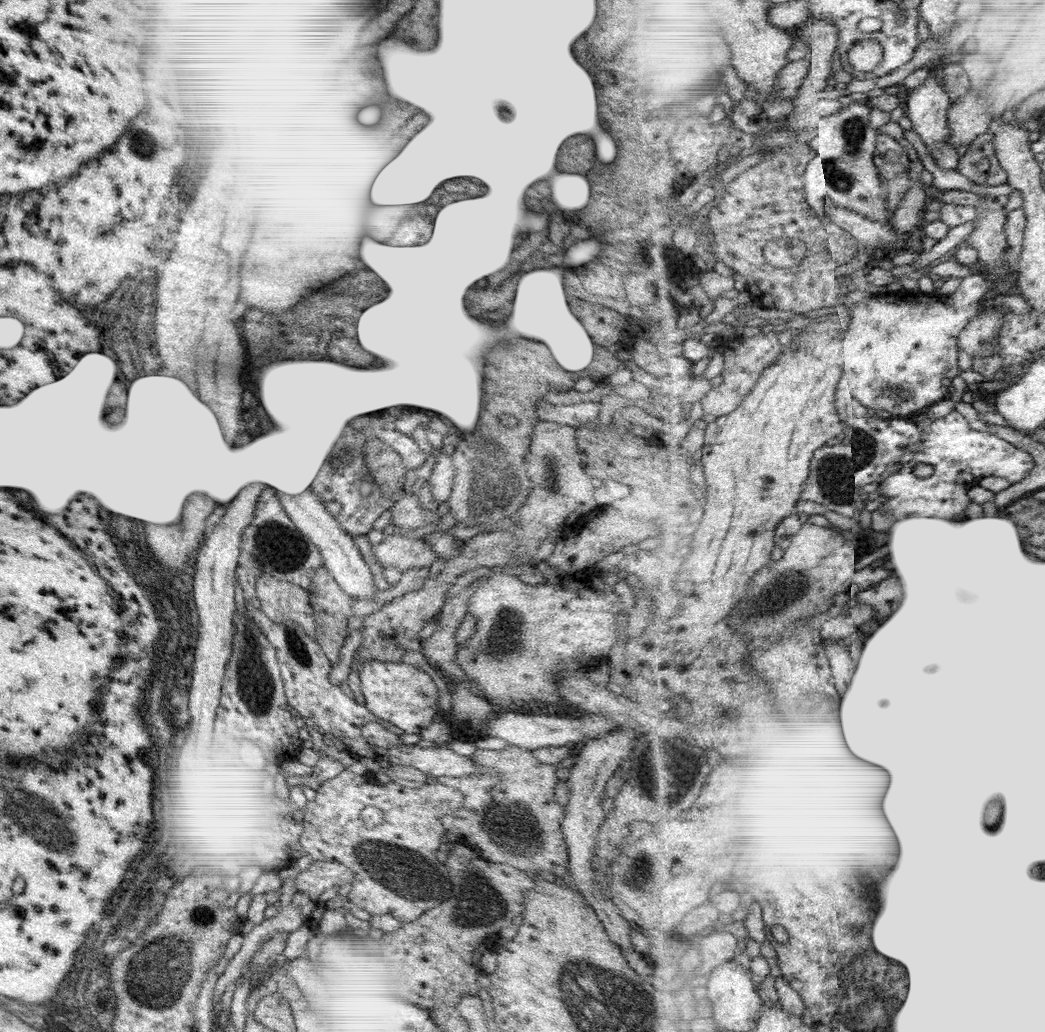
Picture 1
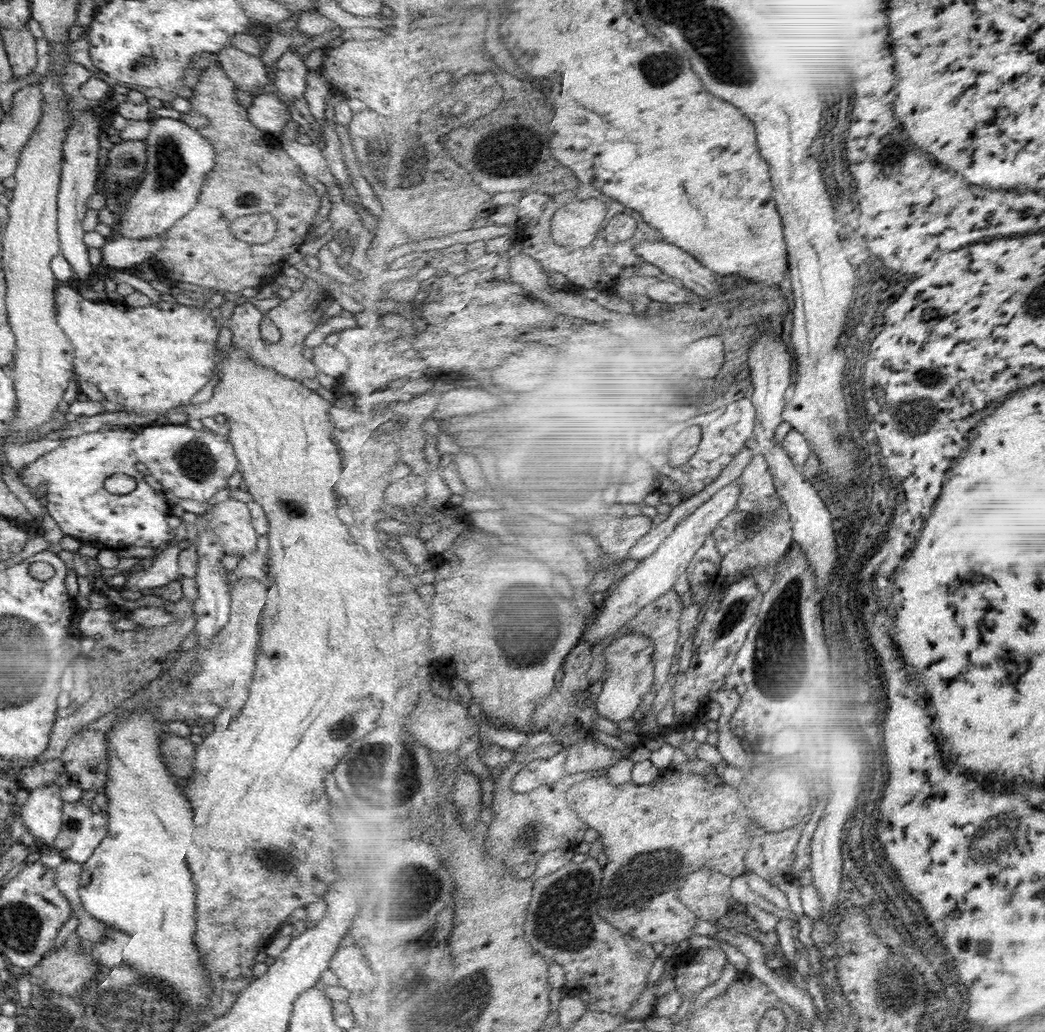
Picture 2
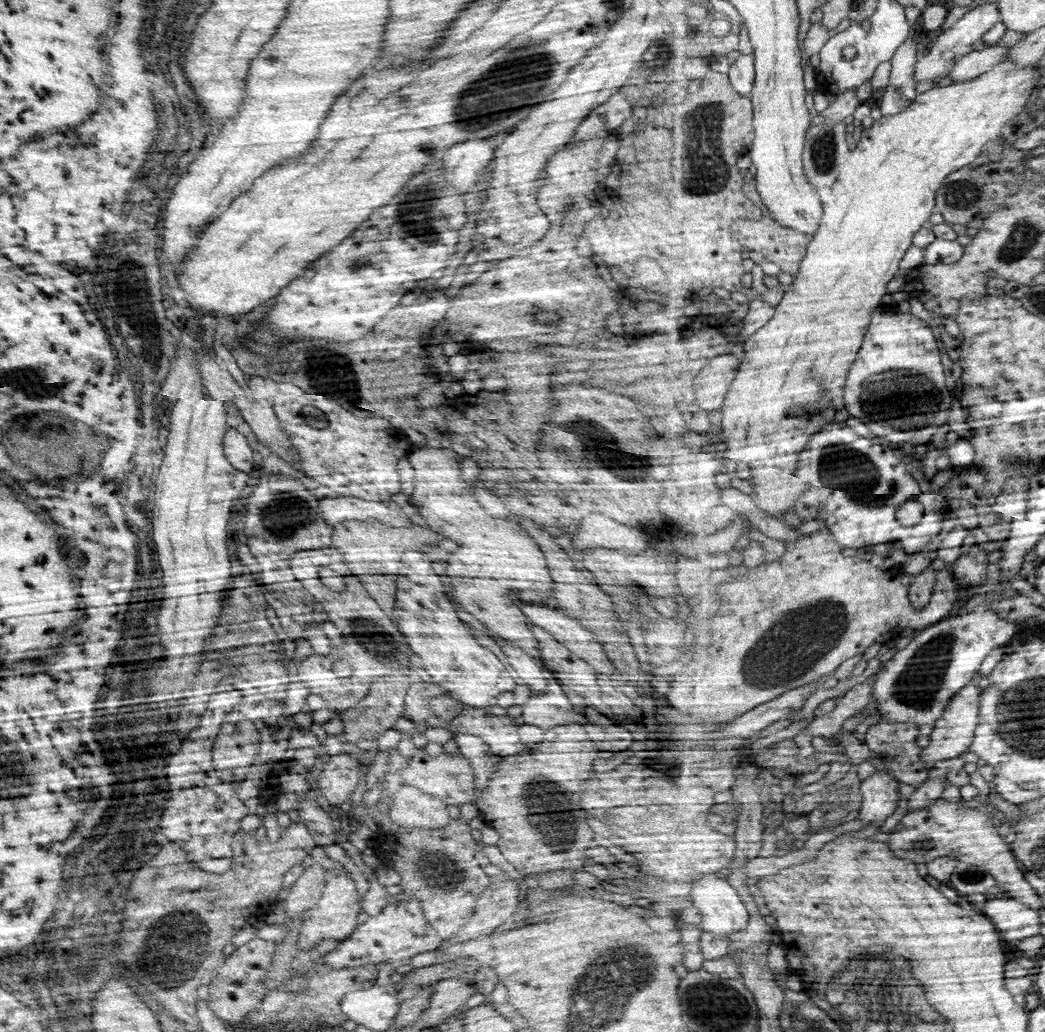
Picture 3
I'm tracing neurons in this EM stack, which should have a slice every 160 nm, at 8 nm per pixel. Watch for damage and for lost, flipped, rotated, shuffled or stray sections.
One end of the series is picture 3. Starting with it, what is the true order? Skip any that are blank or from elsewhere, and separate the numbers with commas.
3, 1, 2

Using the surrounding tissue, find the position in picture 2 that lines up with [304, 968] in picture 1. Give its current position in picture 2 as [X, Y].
[735, 989]

